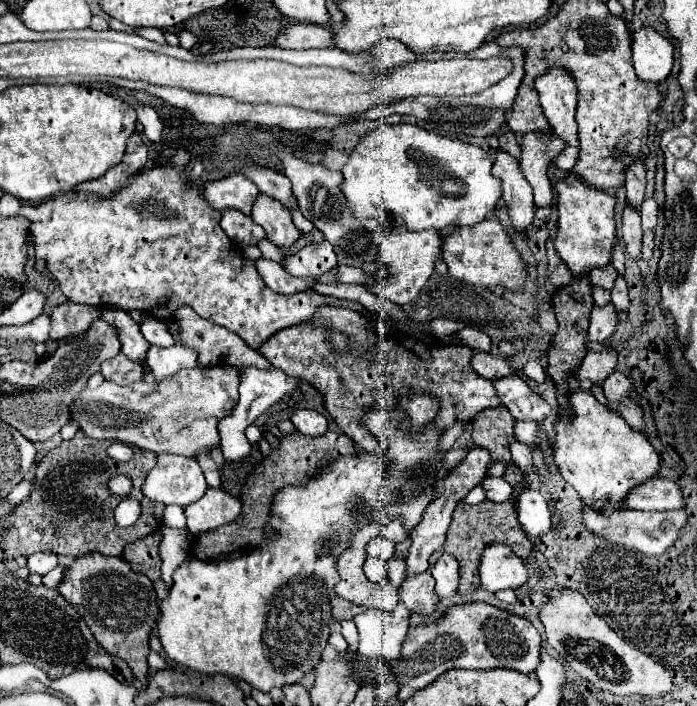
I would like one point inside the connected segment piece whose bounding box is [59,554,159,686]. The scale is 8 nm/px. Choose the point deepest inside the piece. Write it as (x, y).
(119, 606)

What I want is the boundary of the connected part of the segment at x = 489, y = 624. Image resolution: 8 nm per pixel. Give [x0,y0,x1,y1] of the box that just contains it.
[391,602,541,690]

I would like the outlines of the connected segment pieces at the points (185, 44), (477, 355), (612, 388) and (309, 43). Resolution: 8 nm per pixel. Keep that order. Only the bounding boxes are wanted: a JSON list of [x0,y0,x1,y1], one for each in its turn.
[[177,30,203,50],[471,350,513,380],[603,370,631,404],[273,24,333,50]]

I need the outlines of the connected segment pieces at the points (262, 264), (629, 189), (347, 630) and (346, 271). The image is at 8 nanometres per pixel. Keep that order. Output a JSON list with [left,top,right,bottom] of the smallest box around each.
[[257,258,317,294],[625,160,645,210],[341,620,357,648],[337,266,367,284]]

